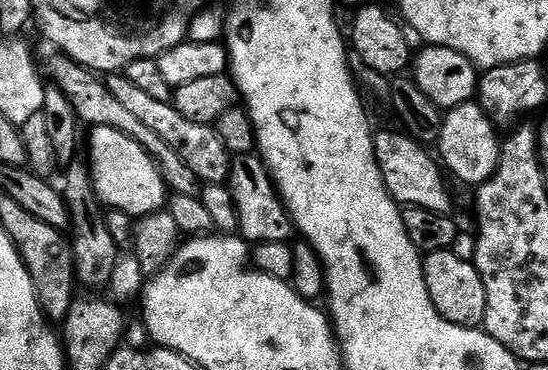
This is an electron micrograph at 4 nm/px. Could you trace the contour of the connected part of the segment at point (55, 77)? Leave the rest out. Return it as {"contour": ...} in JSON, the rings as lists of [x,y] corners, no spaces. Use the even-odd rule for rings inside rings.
{"contour":[[[59,51],[53,52],[53,54],[53,57],[48,61],[48,73],[46,69],[47,80],[55,88],[61,89],[66,95],[66,99],[70,99],[77,117],[85,126],[114,127],[114,131],[122,131],[122,135],[134,139],[134,143],[138,143],[142,147],[142,151],[149,153],[153,161],[156,162],[165,186],[173,194],[195,197],[201,192],[201,181],[194,175],[194,171],[190,171],[190,166],[184,162],[179,151],[170,147],[170,143],[164,142],[151,127],[145,127],[123,103],[118,103],[116,96],[108,90],[107,84],[97,74],[65,57]]]}

